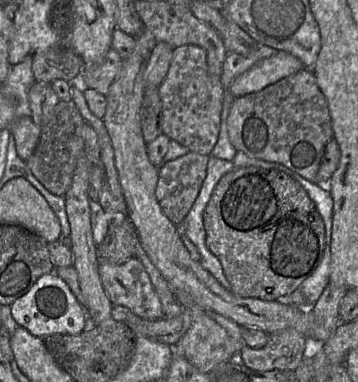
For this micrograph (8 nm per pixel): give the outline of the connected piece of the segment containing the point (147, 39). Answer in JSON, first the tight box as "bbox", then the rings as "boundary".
{"bbox":[103,29,335,341],"boundary":[[[147,29],[136,38],[133,52],[123,60],[106,95],[107,107],[103,117],[114,150],[115,167],[127,206],[127,217],[136,230],[142,248],[171,289],[186,292],[196,305],[220,314],[240,326],[252,326],[269,334],[292,328],[304,334],[306,338],[327,341],[335,329],[325,327],[324,320],[317,319],[314,315],[314,305],[308,304],[307,301],[304,304],[289,305],[279,301],[241,298],[225,289],[200,262],[190,257],[181,241],[181,230],[162,212],[155,196],[158,167],[148,158],[140,121],[146,88],[144,73],[156,43],[153,34]]]}

